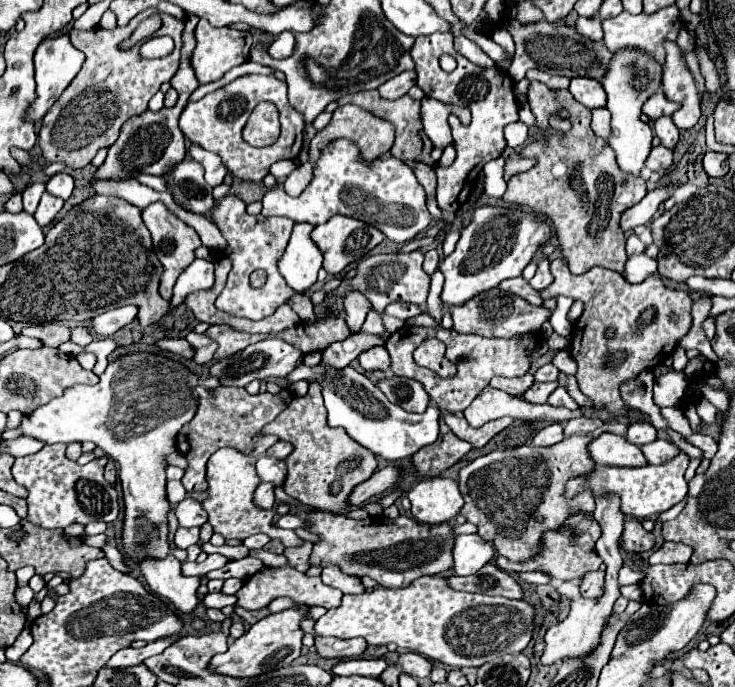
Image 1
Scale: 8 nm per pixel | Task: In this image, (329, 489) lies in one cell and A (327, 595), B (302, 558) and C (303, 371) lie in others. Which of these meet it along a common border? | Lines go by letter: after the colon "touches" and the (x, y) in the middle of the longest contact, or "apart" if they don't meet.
A: apart
B: apart
C: touches (340, 426)

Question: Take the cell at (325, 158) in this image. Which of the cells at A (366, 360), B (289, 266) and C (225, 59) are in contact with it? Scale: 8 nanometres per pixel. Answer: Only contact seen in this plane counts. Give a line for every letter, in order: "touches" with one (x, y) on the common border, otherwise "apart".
A: apart
B: touches (305, 222)
C: apart

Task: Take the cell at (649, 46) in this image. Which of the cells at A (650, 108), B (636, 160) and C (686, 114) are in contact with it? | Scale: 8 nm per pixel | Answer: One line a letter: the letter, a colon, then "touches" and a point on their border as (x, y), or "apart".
A: apart
B: touches (643, 52)
C: touches (665, 49)

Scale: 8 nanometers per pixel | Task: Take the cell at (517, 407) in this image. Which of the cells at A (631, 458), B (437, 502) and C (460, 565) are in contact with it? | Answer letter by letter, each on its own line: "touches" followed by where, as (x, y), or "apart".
A: apart
B: apart
C: apart

